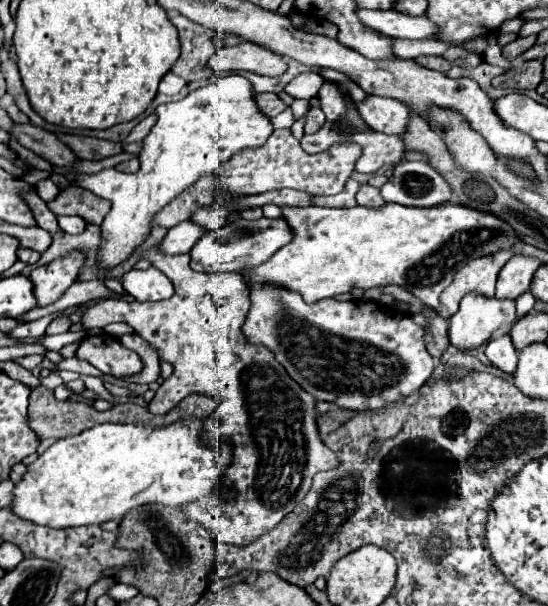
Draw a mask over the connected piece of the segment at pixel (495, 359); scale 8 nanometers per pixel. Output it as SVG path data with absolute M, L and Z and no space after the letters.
M508 333L502 335L494 335L488 345L486 345L486 357L492 361L492 365L500 367L506 373L514 373L516 371L516 347L510 341Z

